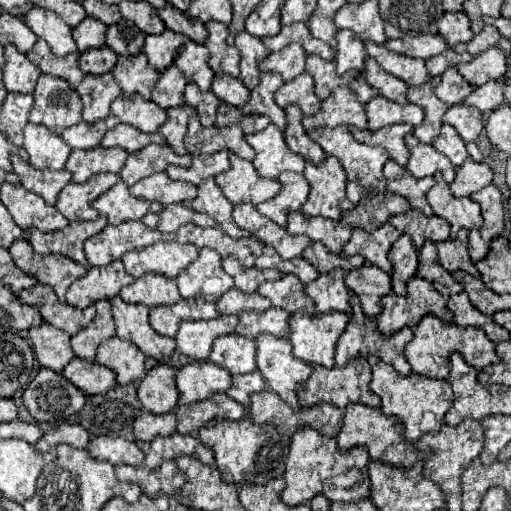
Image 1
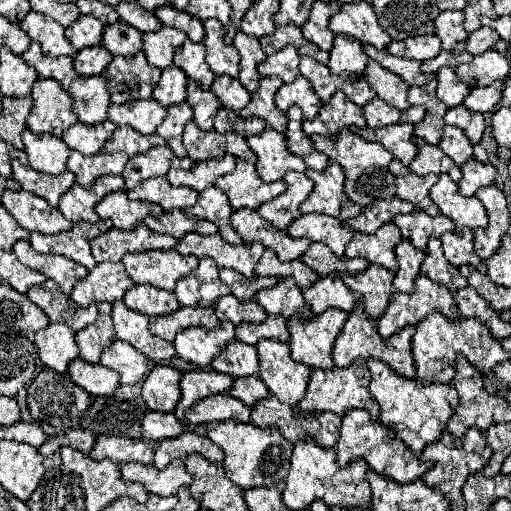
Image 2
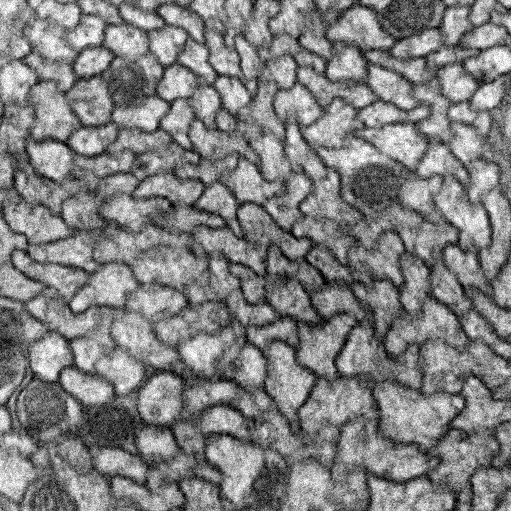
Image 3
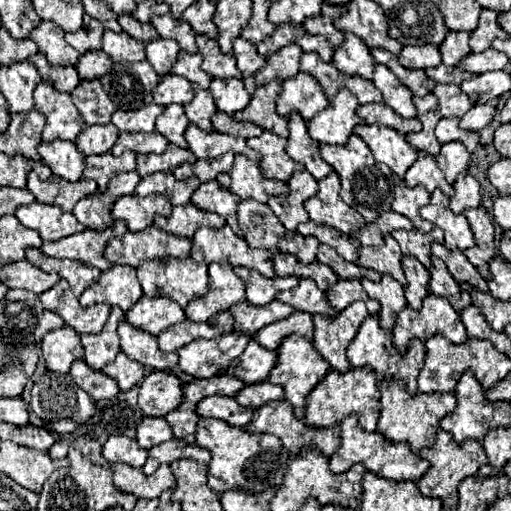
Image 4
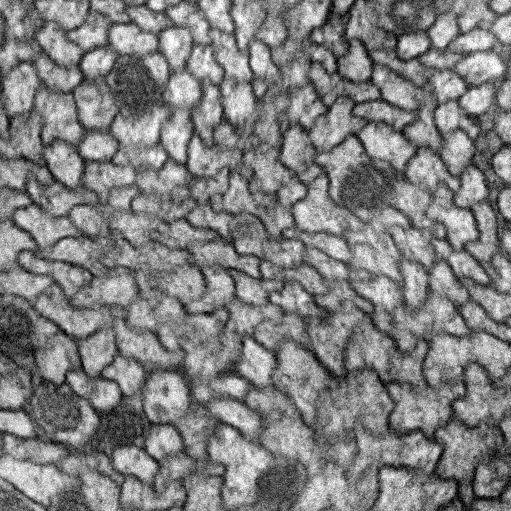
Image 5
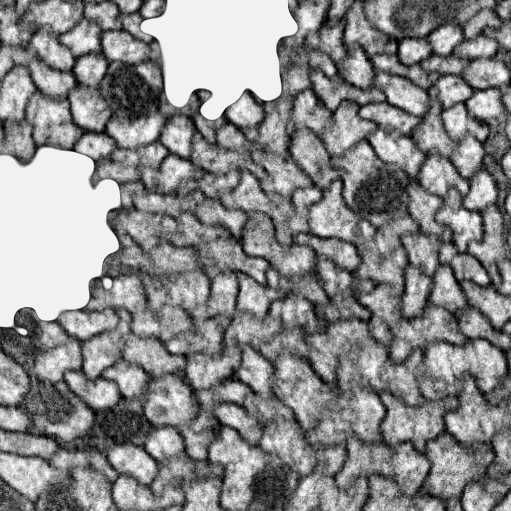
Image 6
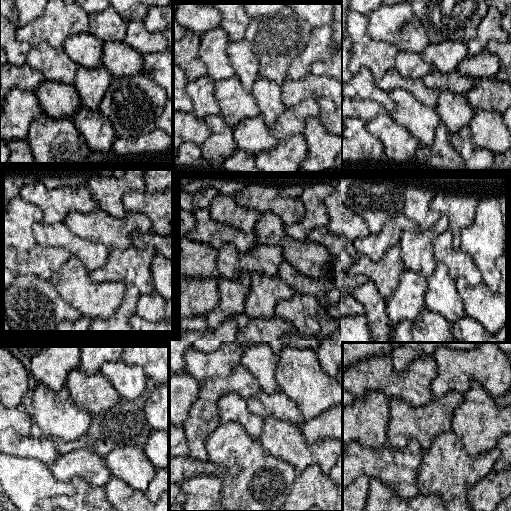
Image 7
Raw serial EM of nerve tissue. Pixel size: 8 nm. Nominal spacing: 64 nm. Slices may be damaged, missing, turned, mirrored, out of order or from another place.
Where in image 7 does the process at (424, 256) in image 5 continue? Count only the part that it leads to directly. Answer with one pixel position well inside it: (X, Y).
(417, 250)

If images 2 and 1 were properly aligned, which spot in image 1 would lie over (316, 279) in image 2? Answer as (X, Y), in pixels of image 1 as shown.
(319, 280)

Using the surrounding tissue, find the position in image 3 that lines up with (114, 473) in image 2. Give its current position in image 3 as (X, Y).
(103, 483)

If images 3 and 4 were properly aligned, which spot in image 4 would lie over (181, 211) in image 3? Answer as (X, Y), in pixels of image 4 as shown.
(177, 207)

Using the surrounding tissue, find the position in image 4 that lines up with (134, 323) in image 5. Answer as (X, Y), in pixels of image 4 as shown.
(138, 329)

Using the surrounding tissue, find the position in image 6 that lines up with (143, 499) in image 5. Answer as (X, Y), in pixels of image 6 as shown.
(139, 495)

